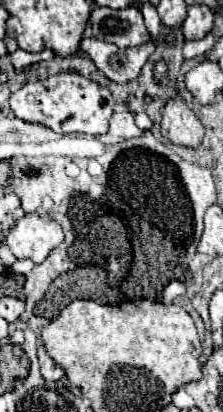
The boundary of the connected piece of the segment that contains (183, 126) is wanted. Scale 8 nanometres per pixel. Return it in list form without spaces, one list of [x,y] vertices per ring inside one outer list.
[[[183,99],[167,101],[163,107],[161,135],[169,139],[173,145],[181,145],[187,149],[197,149],[203,139],[203,125],[195,117],[195,113],[185,105]]]

